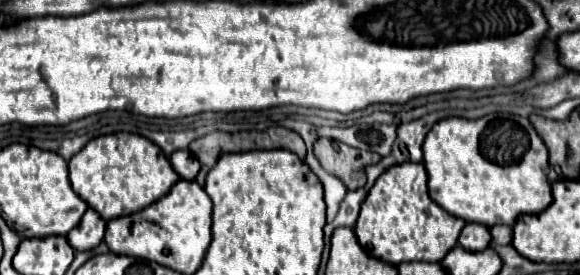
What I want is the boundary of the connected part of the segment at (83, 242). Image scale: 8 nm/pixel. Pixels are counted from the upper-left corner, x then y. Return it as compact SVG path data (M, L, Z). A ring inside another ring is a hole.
M89 208L81 218L79 226L73 228L67 234L67 238L73 250L91 250L103 240L103 232L105 232L105 220L95 210Z

